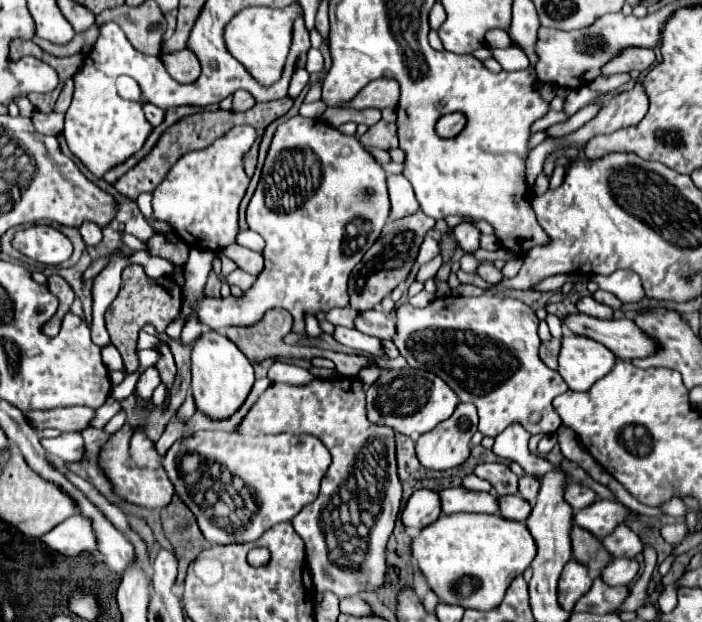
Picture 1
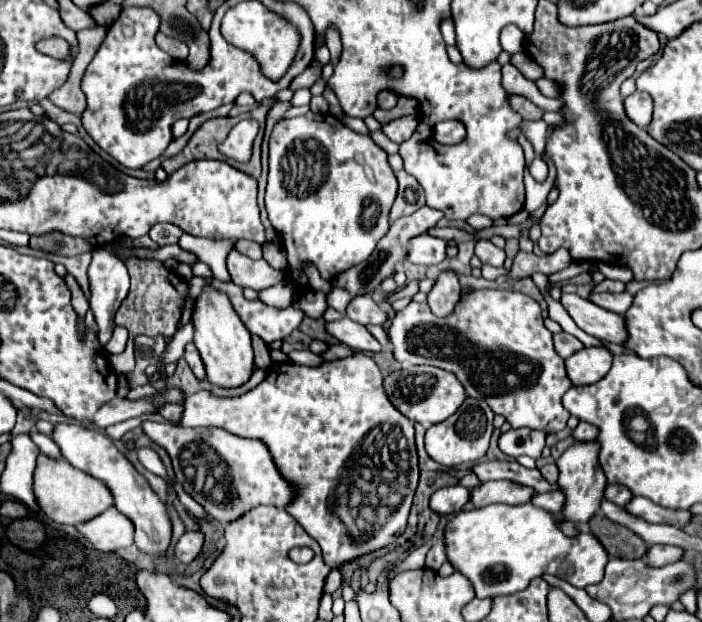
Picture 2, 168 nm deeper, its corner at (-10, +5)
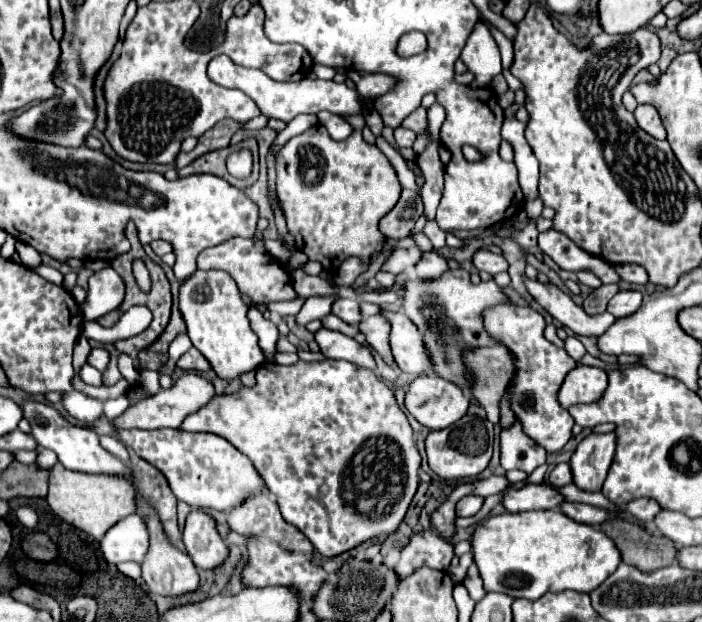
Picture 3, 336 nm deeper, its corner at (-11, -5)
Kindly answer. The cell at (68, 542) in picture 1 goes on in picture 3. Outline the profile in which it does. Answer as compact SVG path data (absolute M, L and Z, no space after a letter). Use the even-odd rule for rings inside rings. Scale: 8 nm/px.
M130 514L116 522L98 544L106 562L110 564L126 560L142 562L144 554L148 552L148 530L138 514Z

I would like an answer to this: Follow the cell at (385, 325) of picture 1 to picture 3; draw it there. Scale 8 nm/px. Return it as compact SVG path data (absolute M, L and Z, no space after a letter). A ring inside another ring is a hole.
M340 298L332 306L332 314L336 314L340 320L344 320L350 326L360 326L362 322L362 312L360 304L354 298Z

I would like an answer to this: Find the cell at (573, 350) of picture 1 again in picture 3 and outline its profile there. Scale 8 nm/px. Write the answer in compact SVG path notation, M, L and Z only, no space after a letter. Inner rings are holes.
M578 364L574 370L568 372L560 388L558 400L562 402L564 408L580 402L594 402L604 394L606 386L608 386L608 376L602 368Z

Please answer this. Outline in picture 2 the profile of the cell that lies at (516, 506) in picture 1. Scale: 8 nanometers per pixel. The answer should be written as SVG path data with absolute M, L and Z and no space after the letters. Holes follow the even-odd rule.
M561 490L557 492L547 492L547 494L535 494L531 500L535 506L545 508L553 514L559 514L563 510L563 502L565 502L565 494Z

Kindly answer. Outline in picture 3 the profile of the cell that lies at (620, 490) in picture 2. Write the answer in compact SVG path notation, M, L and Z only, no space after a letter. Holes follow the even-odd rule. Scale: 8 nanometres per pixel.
M638 498L638 500L630 500L626 504L626 510L638 518L638 520L644 520L644 522L652 522L652 516L656 516L656 512L660 510L660 506L654 502L654 500L648 500L648 498Z

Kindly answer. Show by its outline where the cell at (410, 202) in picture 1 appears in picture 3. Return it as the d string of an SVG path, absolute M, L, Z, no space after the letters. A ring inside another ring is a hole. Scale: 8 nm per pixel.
M402 190L398 204L380 220L380 232L386 238L406 238L408 232L414 228L416 220L422 216L424 206L420 194L414 190Z

